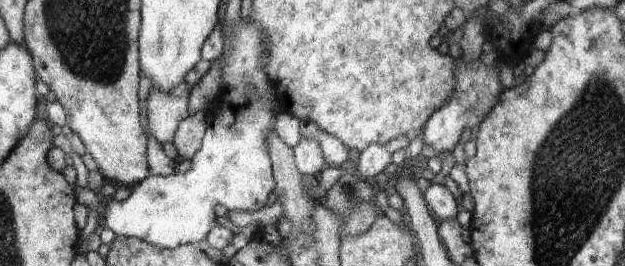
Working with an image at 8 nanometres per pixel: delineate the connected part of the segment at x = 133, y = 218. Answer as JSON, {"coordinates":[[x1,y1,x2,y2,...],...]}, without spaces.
{"coordinates":[[242,19,233,27,230,32,225,31,227,23,222,26,219,26,222,29,223,36,225,37,225,48,223,54,220,58,223,59,223,78,224,84,223,89,220,92,219,100,220,104,220,115,218,117,213,117,212,113,207,113,207,122,208,127,203,135,203,140,201,141,200,149,197,149,197,152,192,156,191,167,185,173,174,173,172,175,164,176,148,176,144,181,141,181,137,187,131,190,131,195,124,200,112,200,106,206,101,207,101,215,104,217,104,223,106,227,113,231,115,235,123,235,133,238,138,238,147,242,150,242,154,246,160,246,161,248,172,248,175,249,178,246,186,244,195,244,197,245,199,241,204,241,207,239,207,235,210,233,211,228,216,225,216,214,214,214,214,207,216,205,224,205,229,210,236,210,241,212,253,212,259,210,261,207,266,206,266,201,270,197,270,193,275,189,275,179,273,176,273,167,271,164,271,157,269,156,269,149,267,144,267,133,275,130,274,123,276,118,273,117,271,111,269,110,269,101,276,100,274,94,271,93,270,79,263,70,263,59,267,55,267,38,263,35,263,30,259,28,252,22,251,19,247,23,243,22]]}

